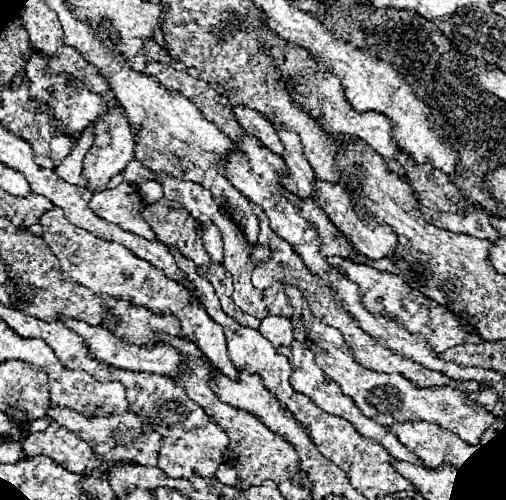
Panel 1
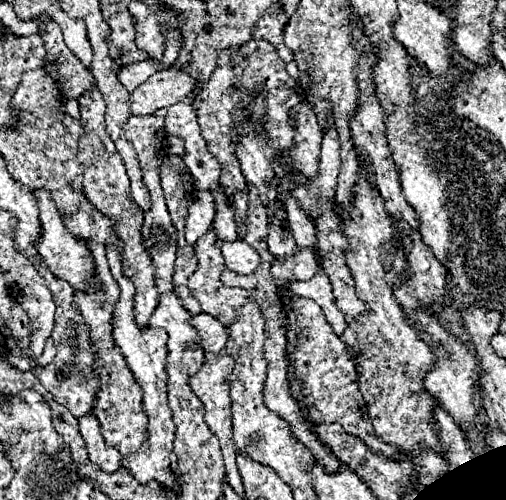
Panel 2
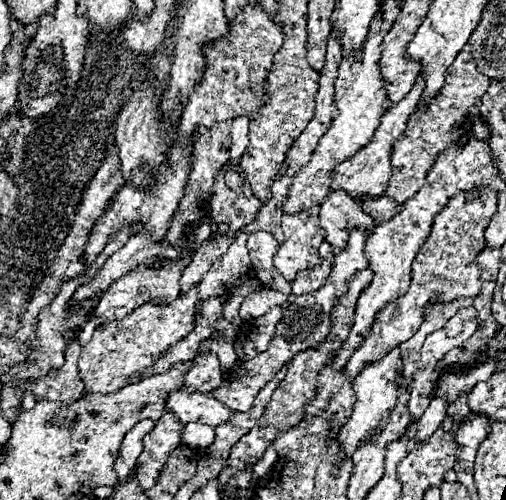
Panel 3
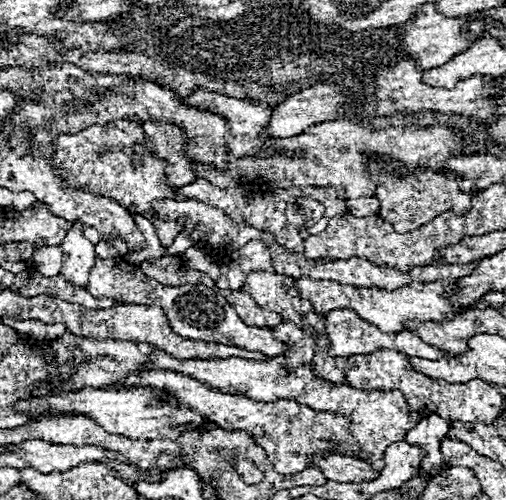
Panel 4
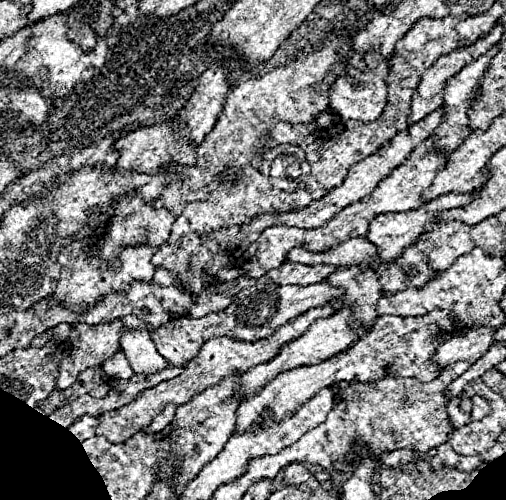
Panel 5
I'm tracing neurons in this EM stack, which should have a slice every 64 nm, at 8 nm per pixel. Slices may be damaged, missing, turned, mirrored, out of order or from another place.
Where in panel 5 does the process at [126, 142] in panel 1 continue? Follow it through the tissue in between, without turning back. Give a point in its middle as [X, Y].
[139, 345]

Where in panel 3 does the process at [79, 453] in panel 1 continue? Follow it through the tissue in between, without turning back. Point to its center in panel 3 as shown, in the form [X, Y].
[459, 411]

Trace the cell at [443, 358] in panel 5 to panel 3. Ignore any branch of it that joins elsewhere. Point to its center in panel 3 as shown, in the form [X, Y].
[497, 233]

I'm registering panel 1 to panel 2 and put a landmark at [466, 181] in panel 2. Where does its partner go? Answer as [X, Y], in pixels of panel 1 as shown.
[401, 60]

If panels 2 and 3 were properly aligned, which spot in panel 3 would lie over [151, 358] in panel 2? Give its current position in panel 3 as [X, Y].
[397, 233]

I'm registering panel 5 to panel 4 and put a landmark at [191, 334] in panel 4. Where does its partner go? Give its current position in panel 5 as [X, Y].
[268, 331]

